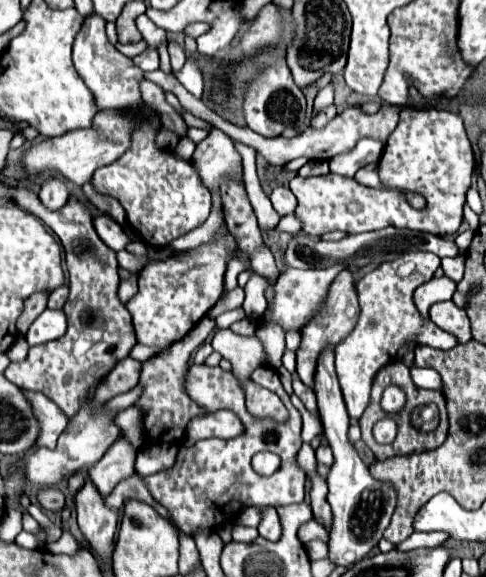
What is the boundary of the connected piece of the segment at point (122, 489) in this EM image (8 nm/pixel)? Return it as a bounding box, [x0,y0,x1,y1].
[105,476,169,518]

